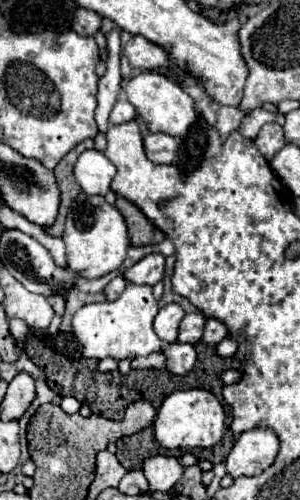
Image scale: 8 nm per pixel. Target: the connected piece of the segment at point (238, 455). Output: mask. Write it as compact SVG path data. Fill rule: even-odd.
M255 428L243 432L235 440L223 464L231 478L257 476L273 464L277 452L279 452L277 436L269 428Z

